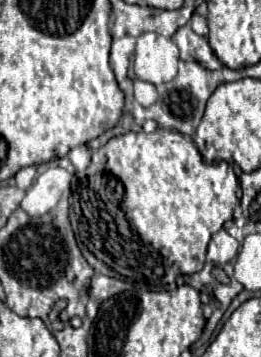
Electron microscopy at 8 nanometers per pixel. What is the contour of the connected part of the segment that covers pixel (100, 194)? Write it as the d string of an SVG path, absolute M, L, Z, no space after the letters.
M157 128L151 134L127 132L127 134L111 138L105 146L101 146L93 154L93 160L87 166L87 170L81 172L81 174L75 174L75 178L79 178L79 182L73 182L75 190L71 190L71 196L69 196L69 220L71 220L77 244L83 252L85 260L99 274L105 274L105 276L111 276L111 278L117 278L117 280L125 280L125 282L133 282L133 284L145 286L149 290L165 290L175 282L177 276L199 272L205 264L205 252L207 252L207 244L209 244L211 236L215 232L219 232L227 220L233 218L233 208L239 204L239 198L237 198L239 180L237 180L233 168L227 162L219 162L219 164L213 164L213 166L205 164L199 150L195 148L195 144L191 140L187 140L177 130L165 130L165 128Z

